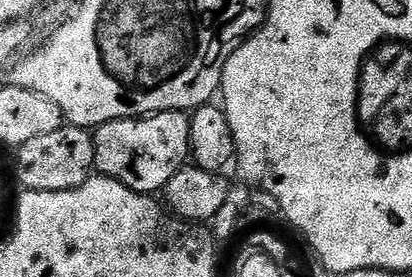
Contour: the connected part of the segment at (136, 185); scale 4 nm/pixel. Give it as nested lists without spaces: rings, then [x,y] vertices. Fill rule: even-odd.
[[[162,111],[137,119],[118,119],[94,128],[94,170],[110,179],[121,181],[134,191],[144,193],[162,192],[173,176],[183,169],[189,159],[191,142],[186,111]]]

